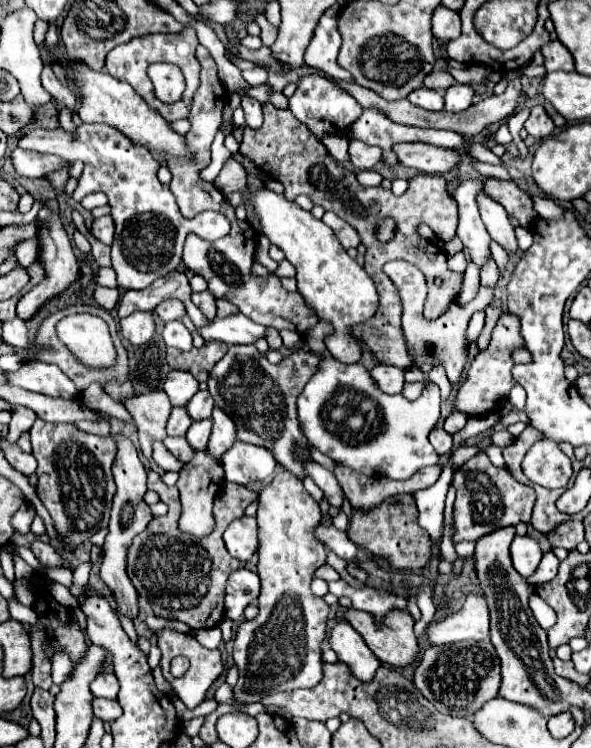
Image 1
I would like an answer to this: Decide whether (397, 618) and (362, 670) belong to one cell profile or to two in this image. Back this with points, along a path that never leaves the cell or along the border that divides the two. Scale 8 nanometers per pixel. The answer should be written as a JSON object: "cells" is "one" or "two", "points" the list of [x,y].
{"cells":"two","points":[[345,620],[360,633],[366,645],[384,665]]}

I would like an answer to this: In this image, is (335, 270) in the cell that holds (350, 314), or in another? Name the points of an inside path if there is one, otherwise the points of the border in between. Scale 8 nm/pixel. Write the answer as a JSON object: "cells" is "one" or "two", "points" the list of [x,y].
{"cells":"one","points":[[347,295]]}

